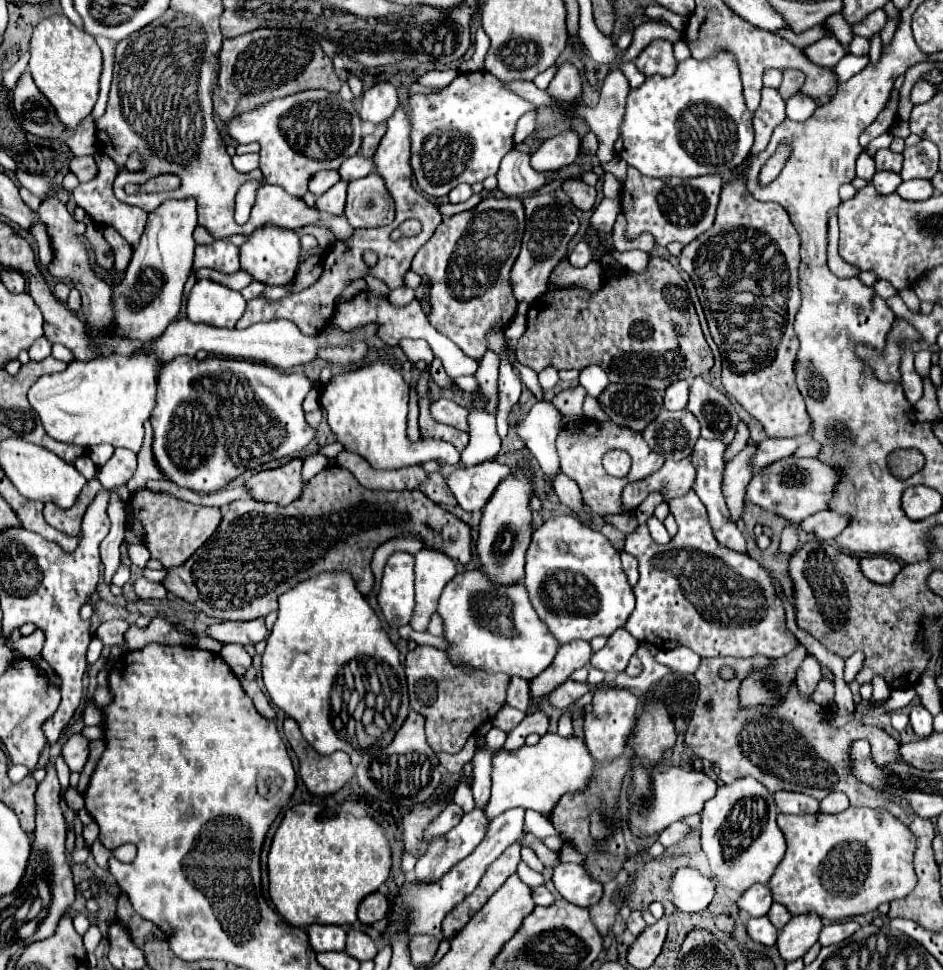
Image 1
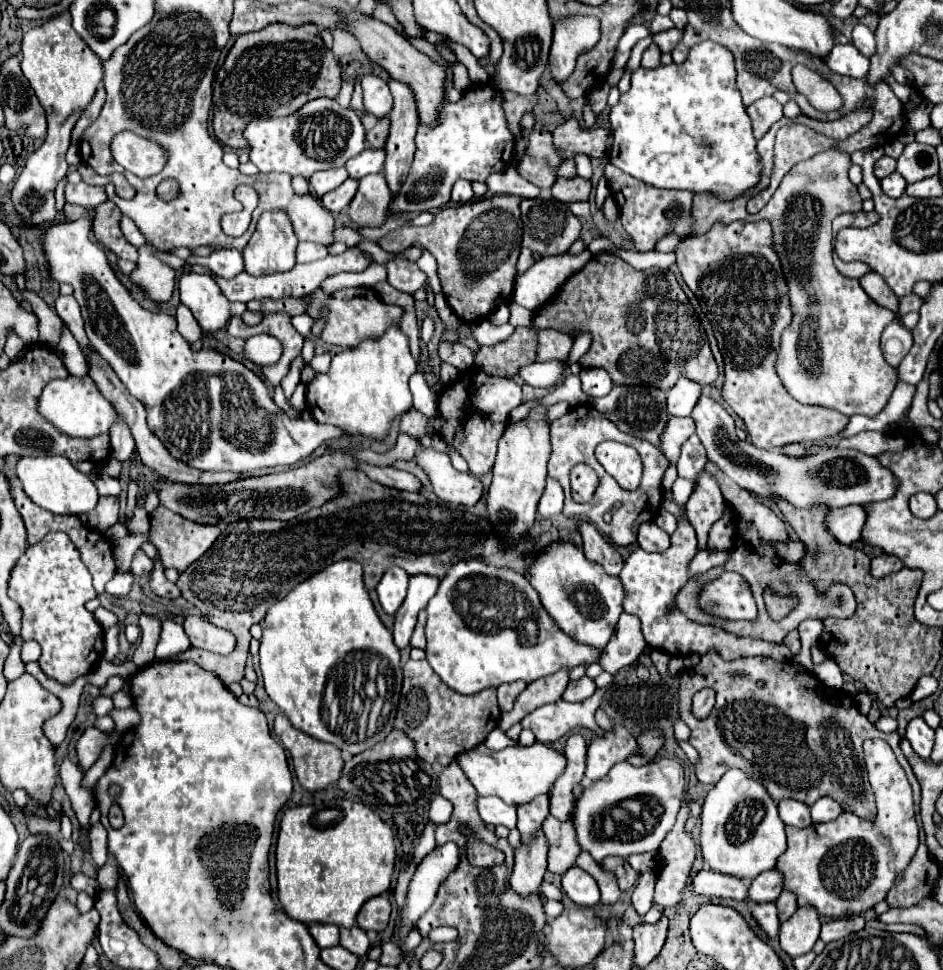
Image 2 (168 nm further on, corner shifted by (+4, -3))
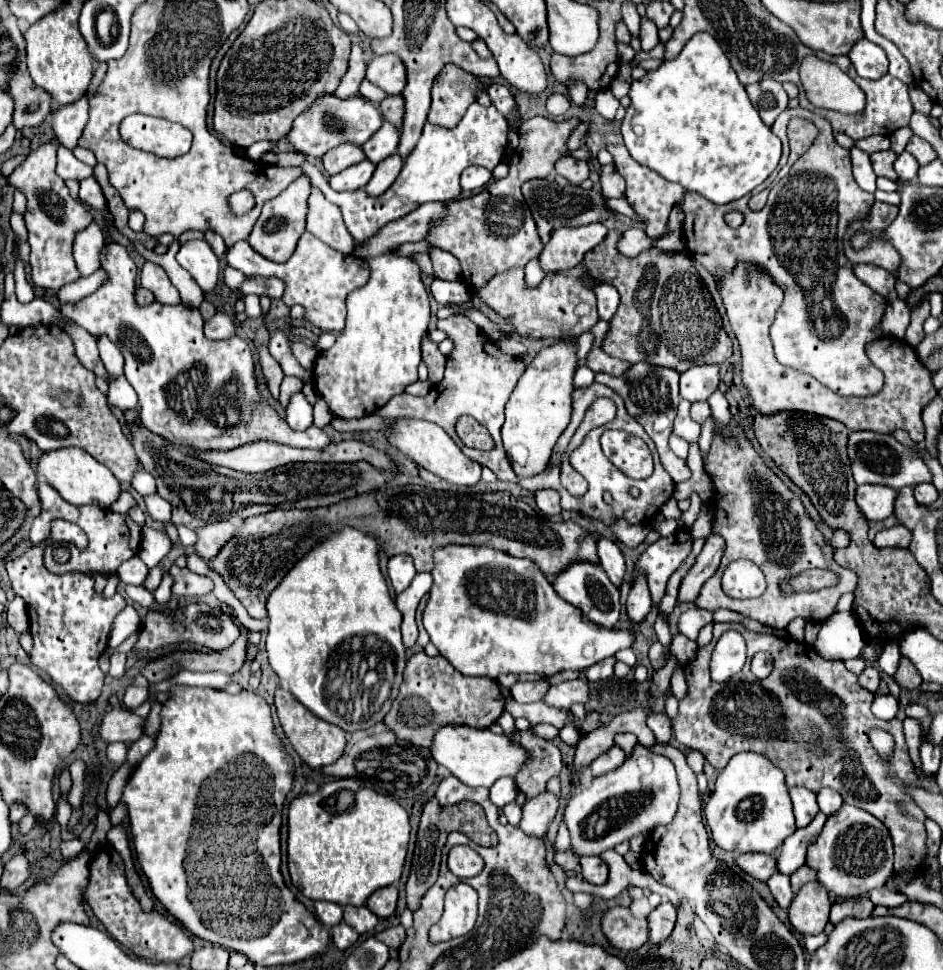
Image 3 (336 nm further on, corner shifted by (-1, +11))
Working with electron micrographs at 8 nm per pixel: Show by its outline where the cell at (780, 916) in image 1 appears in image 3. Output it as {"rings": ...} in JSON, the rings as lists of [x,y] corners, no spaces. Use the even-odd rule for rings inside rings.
{"rings":[[[802,866],[800,870],[796,870],[796,872],[790,876],[790,882],[792,882],[792,892],[794,892],[794,896],[798,894],[798,890],[800,890],[804,884],[812,882],[814,878],[816,878],[816,872],[814,872],[812,868],[808,868],[808,866]]]}

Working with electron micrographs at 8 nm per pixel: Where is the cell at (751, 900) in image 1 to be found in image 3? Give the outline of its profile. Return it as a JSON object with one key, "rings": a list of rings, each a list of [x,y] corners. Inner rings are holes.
{"rings":[[[818,812],[816,818],[806,828],[796,830],[790,838],[784,840],[784,844],[780,846],[780,852],[776,856],[776,868],[778,868],[780,874],[790,876],[800,866],[804,866],[806,848],[816,840],[816,836],[820,834],[824,822],[826,822],[826,816],[822,812]]]}

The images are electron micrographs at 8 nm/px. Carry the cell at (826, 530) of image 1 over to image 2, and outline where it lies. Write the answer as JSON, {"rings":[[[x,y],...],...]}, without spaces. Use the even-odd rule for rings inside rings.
{"rings":[[[857,504],[835,508],[827,516],[827,528],[841,544],[859,542],[865,522],[867,522],[867,510]]]}

